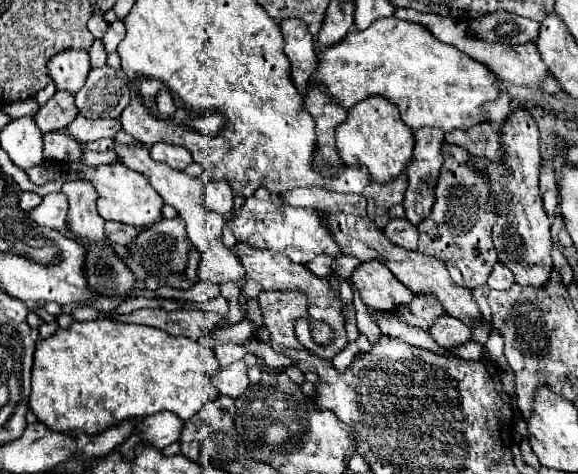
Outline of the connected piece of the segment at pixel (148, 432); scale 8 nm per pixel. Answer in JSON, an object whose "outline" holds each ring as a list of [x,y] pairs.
{"outline":[[[160,412],[154,416],[146,416],[146,420],[140,420],[138,430],[116,450],[126,458],[134,456],[134,446],[144,440],[156,448],[166,448],[172,442],[180,440],[180,432],[182,432],[184,420],[178,420],[178,416],[174,416],[172,412]]]}

